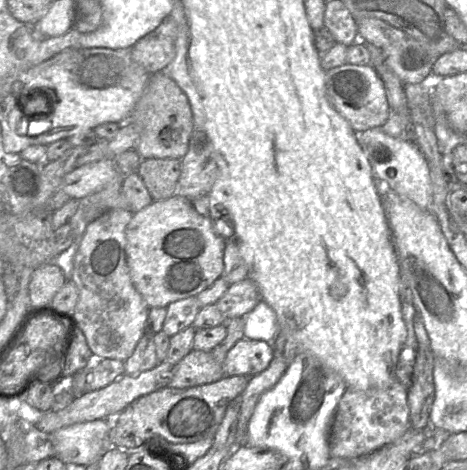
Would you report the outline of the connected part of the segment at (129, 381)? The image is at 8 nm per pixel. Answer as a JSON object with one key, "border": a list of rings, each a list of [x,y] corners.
{"border":[[[159,362],[153,369],[141,372],[138,375],[123,375],[105,388],[75,397],[73,402],[61,411],[50,410],[44,413],[35,426],[42,432],[52,434],[56,430],[77,423],[98,419],[113,419],[137,399],[161,388],[168,387],[172,379],[174,366],[168,362]]]}

